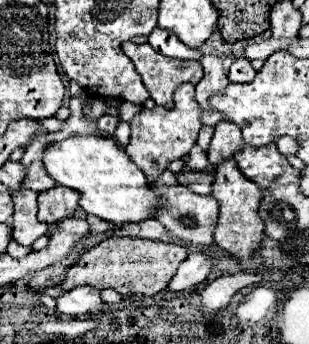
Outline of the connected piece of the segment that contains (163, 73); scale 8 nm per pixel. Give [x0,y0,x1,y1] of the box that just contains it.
[123,42,203,108]

